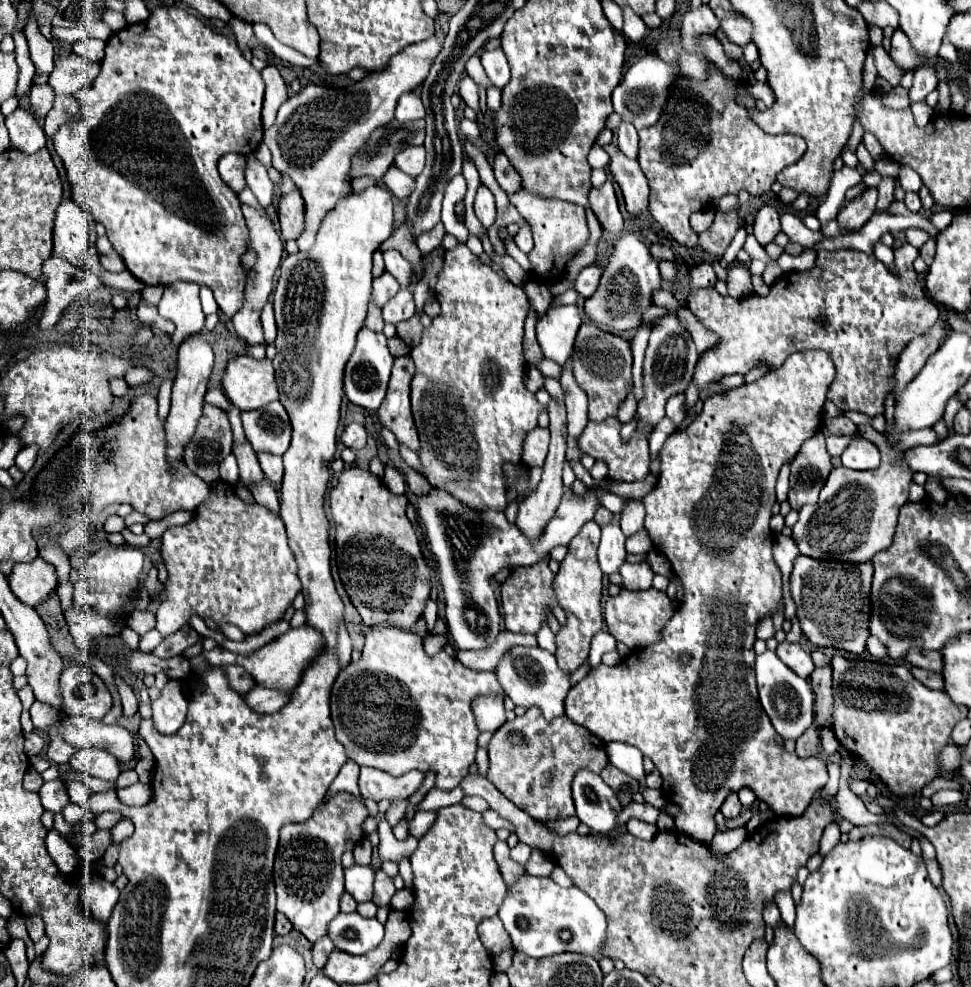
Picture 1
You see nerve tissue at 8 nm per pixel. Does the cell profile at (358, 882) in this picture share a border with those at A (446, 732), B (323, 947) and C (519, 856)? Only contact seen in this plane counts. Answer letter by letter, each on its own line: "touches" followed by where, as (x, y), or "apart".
A: apart
B: apart
C: apart

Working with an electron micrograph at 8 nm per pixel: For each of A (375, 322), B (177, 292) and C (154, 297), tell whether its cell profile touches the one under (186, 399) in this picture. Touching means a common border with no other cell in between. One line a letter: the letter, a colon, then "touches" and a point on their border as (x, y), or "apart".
A: apart
B: touches (187, 337)
C: apart

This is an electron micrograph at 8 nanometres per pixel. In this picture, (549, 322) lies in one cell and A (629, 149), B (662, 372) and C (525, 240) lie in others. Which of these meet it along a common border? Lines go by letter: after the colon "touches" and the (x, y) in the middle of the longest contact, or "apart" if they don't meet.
A: apart
B: apart
C: apart

